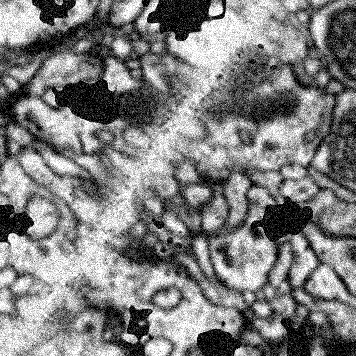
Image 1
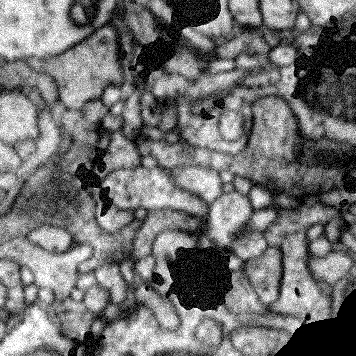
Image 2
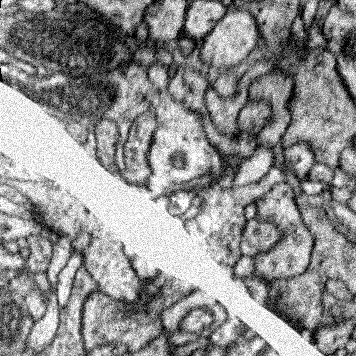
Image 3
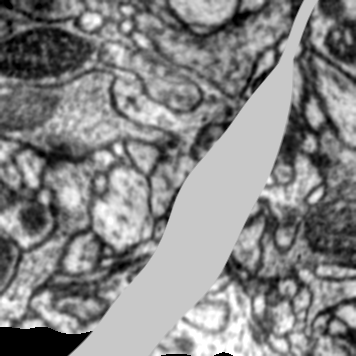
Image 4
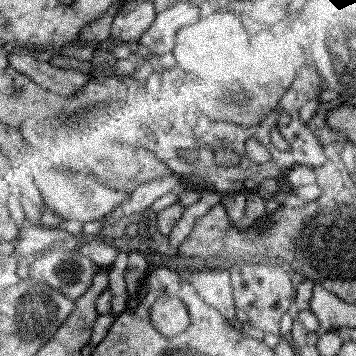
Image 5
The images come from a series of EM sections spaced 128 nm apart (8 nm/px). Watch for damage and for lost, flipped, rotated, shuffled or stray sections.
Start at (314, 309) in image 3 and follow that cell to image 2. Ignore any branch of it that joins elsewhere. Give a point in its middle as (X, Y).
(58, 196)

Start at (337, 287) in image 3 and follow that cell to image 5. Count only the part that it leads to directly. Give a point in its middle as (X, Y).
(352, 292)

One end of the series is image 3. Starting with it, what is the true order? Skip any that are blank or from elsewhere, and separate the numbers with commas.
3, 2, 4, 5, 1

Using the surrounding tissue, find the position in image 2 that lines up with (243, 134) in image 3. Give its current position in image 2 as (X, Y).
(171, 87)

